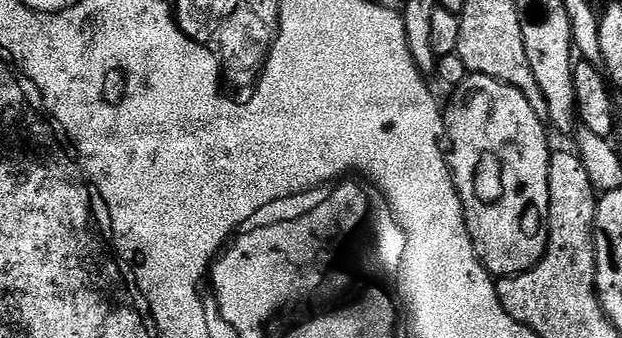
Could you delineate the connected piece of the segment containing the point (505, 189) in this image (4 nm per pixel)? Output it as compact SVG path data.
M470 74L464 84L453 87L452 94L454 99L444 106L444 138L448 143L450 174L462 201L474 251L492 276L507 278L530 270L546 251L546 217L550 207L548 164L552 153L552 146L546 143L547 127L516 88L483 74Z

